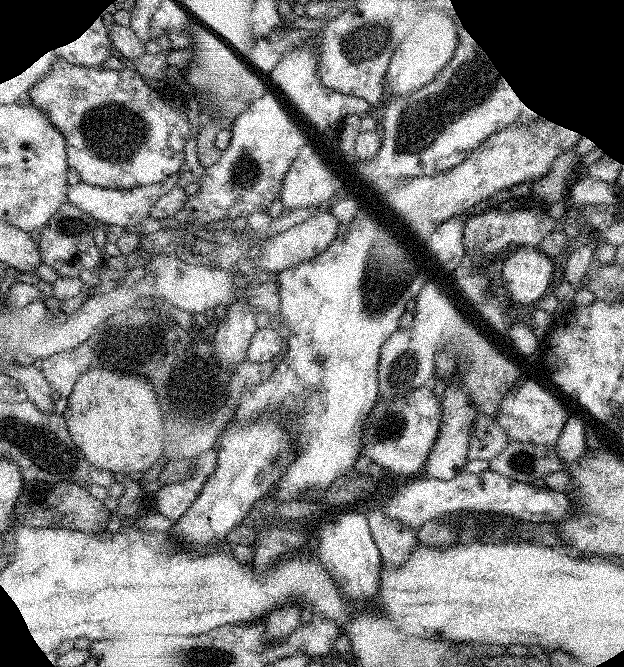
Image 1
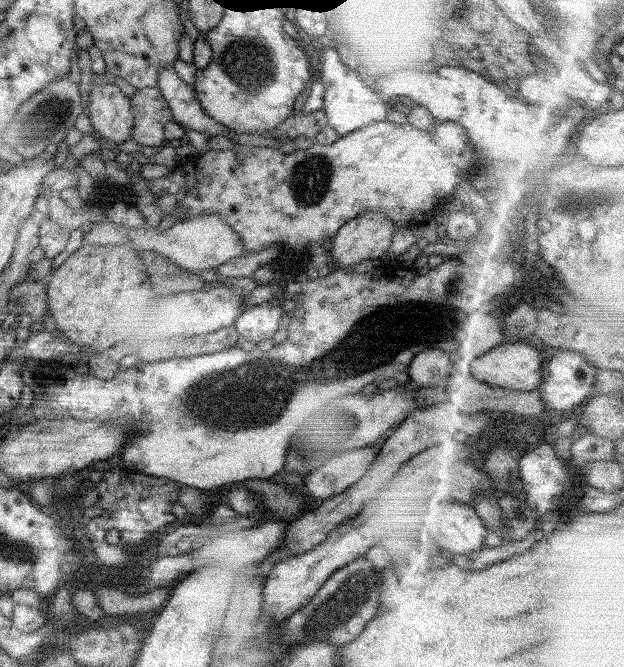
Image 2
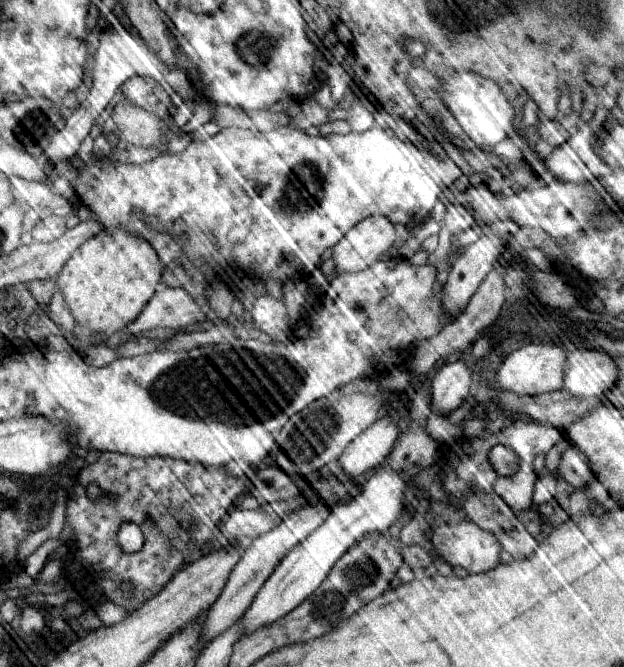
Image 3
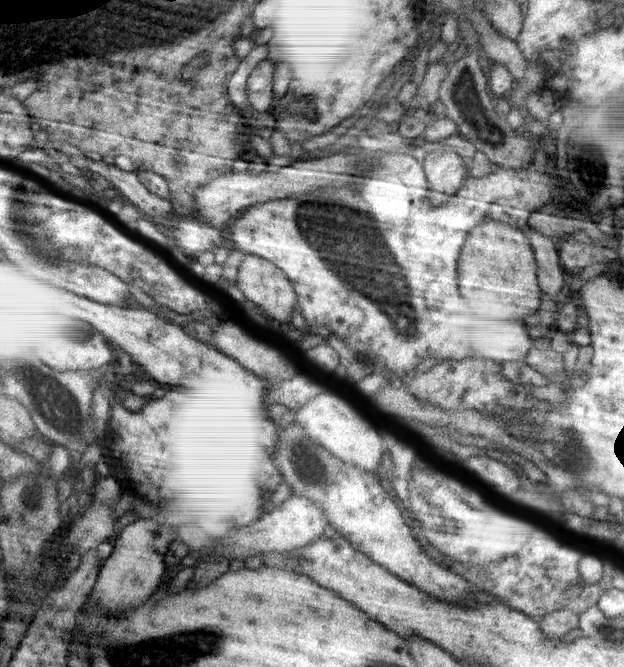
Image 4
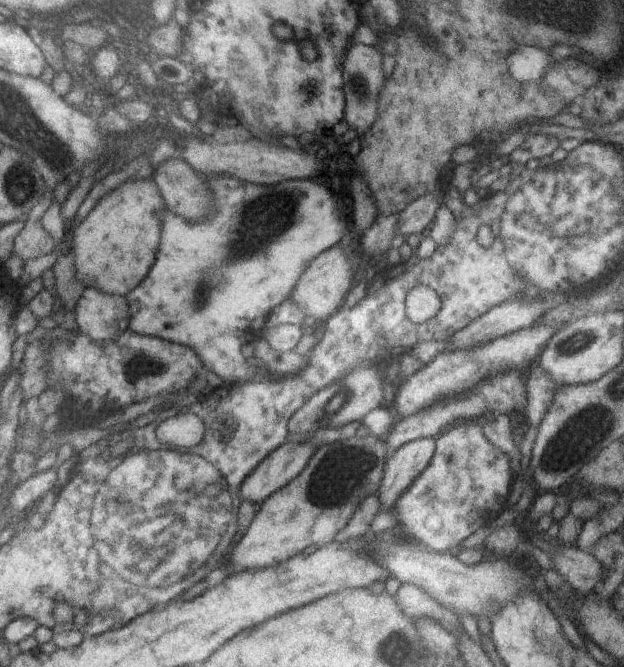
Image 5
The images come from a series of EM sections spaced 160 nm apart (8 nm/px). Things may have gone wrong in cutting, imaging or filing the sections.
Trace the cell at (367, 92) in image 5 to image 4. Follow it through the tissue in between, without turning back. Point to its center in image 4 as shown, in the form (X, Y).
(258, 85)

